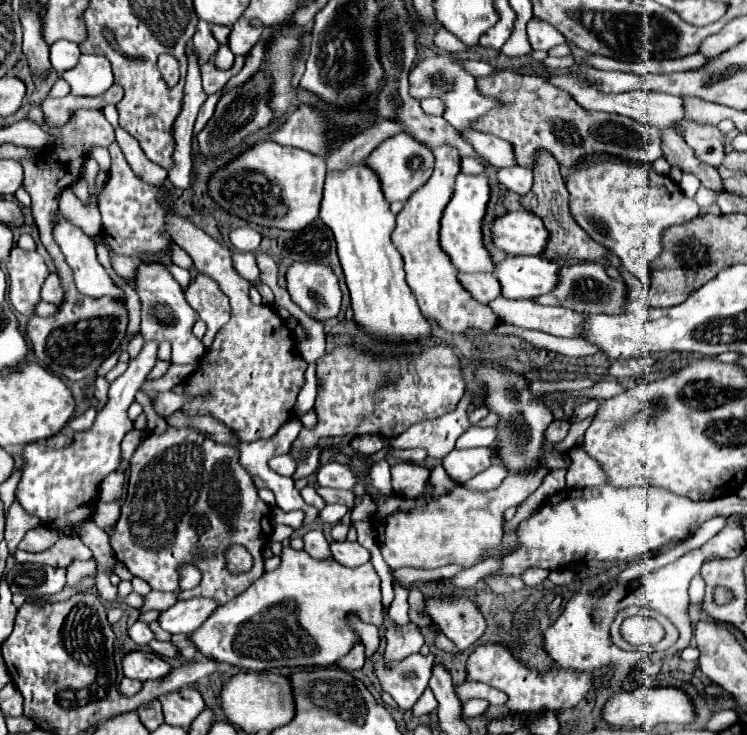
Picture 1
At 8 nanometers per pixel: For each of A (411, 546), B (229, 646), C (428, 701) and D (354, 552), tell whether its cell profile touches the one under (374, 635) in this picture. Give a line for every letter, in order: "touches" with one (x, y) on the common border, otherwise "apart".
A: apart
B: touches (363, 622)
C: apart
D: apart

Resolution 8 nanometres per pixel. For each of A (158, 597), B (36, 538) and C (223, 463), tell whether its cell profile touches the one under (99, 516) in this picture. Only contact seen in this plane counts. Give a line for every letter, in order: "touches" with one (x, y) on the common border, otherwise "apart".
A: apart
B: apart
C: touches (117, 519)

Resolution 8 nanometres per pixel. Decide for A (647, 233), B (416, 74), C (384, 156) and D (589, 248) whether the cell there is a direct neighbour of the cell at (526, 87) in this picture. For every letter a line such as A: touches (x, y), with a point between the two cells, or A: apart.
A: touches (613, 156)
B: touches (485, 96)
C: apart
D: touches (545, 150)

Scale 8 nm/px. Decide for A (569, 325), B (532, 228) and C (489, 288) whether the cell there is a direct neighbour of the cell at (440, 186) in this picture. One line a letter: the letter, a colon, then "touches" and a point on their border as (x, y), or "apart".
A: touches (494, 312)
B: apart
C: touches (468, 292)

